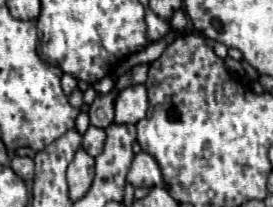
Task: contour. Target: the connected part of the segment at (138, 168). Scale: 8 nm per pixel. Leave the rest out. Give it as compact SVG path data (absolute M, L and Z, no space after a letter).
M140 152L134 156L132 160L132 166L130 166L130 172L128 172L128 182L138 188L138 186L162 186L164 180L162 180L162 172L160 172L160 166L158 162L154 160L154 156L146 154L146 152Z

